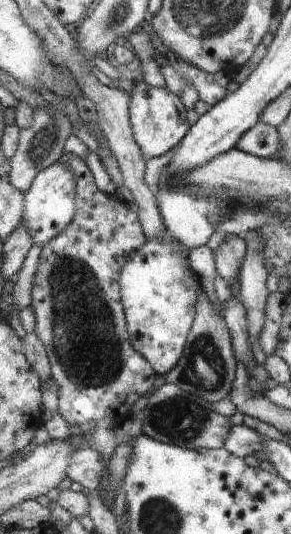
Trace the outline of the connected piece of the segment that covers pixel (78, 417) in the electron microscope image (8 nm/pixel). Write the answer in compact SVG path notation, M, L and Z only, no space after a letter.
M66 153L69 165L77 173L79 208L73 223L51 244L44 246L40 265L33 281L31 306L37 315L37 333L43 339L53 368L53 378L59 385L60 412L71 425L80 425L91 446L105 455L110 464L120 443L117 429L130 419L131 409L139 397L145 397L157 379L152 364L140 354L130 339L128 314L124 304L121 273L125 263L145 245L139 213L130 204L107 194L99 187L83 157Z

